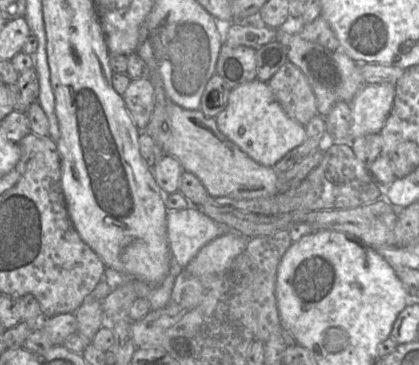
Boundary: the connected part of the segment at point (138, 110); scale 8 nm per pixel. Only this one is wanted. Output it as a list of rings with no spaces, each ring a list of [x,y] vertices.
[[[132,79],[122,95],[126,108],[140,131],[147,128],[154,108],[154,88],[149,79]]]

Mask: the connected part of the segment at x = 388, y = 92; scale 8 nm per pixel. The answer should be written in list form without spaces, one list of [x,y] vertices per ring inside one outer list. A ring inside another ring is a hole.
[[[366,83],[349,102],[351,110],[351,135],[353,139],[362,135],[380,133],[391,111],[395,95],[395,84]]]

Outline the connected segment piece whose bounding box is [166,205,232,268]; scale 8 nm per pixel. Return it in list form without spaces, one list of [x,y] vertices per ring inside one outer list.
[[[198,207],[167,211],[167,238],[174,260],[185,268],[210,241],[232,231],[203,214]]]

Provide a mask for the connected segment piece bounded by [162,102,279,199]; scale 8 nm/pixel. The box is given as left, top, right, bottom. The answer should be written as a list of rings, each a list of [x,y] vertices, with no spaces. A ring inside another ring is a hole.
[[[172,102],[167,113],[171,122],[162,150],[175,157],[183,171],[194,174],[214,197],[257,199],[276,195],[279,174],[274,168],[258,164],[220,132],[215,118],[207,118],[200,109],[187,110]]]

